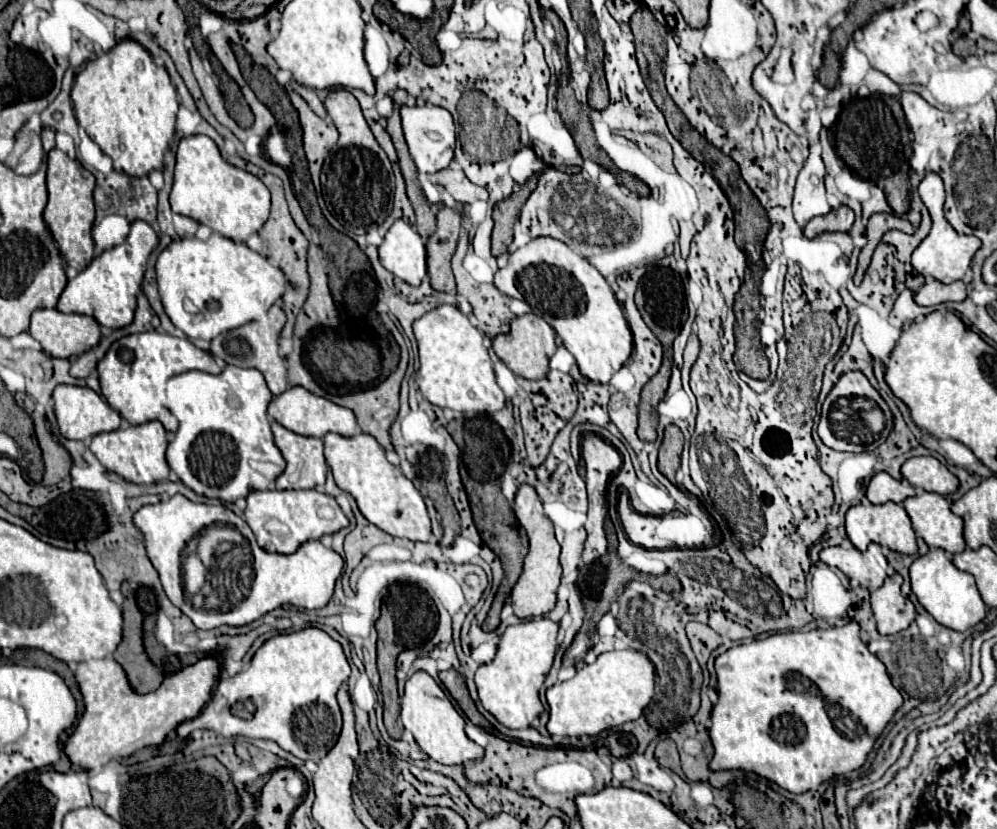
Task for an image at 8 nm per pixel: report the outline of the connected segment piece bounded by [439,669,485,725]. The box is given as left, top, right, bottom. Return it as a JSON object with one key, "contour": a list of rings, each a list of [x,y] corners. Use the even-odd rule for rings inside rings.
{"contour":[[[451,669],[451,671],[443,671],[443,673],[439,673],[439,677],[441,677],[443,685],[447,687],[447,691],[453,695],[453,699],[459,703],[459,707],[463,709],[463,713],[467,715],[467,719],[485,725],[481,713],[477,711],[477,707],[475,707],[471,695],[469,695],[469,691],[467,691],[465,677],[463,677],[461,673],[457,673],[455,669]]]}

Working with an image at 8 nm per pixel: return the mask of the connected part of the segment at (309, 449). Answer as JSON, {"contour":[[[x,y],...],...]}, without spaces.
{"contour":[[[271,425],[273,427],[273,439],[279,447],[283,459],[287,461],[287,469],[283,475],[277,477],[277,489],[315,489],[325,483],[327,475],[327,463],[323,457],[323,441],[317,437],[299,437],[297,433],[291,433],[289,429],[283,429],[283,425]]]}

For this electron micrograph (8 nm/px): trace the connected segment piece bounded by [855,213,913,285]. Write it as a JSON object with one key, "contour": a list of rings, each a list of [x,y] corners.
{"contour":[[[891,213],[871,215],[869,221],[867,221],[867,227],[865,227],[867,245],[861,249],[861,255],[859,255],[859,265],[857,265],[857,273],[855,273],[855,285],[861,283],[865,271],[869,267],[869,263],[871,263],[871,255],[873,255],[877,243],[881,241],[883,233],[889,231],[889,229],[899,229],[903,233],[913,233],[913,225],[907,219],[901,219],[901,217],[891,215]]]}

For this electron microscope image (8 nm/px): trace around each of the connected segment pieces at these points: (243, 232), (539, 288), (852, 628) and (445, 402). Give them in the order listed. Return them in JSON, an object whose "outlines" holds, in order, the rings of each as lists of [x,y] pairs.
{"outlines":[[[[205,135],[185,137],[177,149],[177,165],[175,165],[175,183],[171,189],[171,209],[179,215],[191,217],[201,225],[207,225],[211,231],[243,243],[253,233],[261,231],[269,217],[271,195],[267,187],[251,173],[243,173],[229,165],[213,139]]],[[[537,237],[531,243],[527,243],[525,247],[517,249],[515,253],[509,255],[507,265],[503,269],[499,269],[495,275],[495,285],[499,287],[499,291],[509,295],[509,279],[513,275],[519,277],[519,283],[523,287],[523,299],[531,307],[537,309],[537,313],[555,329],[557,335],[561,335],[563,345],[577,359],[577,365],[579,365],[583,377],[601,381],[601,383],[609,383],[611,375],[615,371],[619,371],[623,367],[623,363],[629,359],[629,355],[633,351],[633,337],[631,337],[629,323],[625,321],[623,311],[621,311],[611,287],[603,279],[603,275],[585,257],[575,253],[569,245],[565,245],[563,241],[551,239],[551,237]]],[[[853,621],[843,627],[775,633],[767,639],[731,647],[715,659],[715,671],[719,701],[711,711],[709,727],[715,747],[711,769],[753,771],[791,793],[805,793],[831,777],[859,769],[903,703],[885,665],[861,641],[859,625]]],[[[441,305],[425,313],[413,323],[413,331],[421,361],[415,381],[429,403],[463,413],[493,413],[505,407],[505,395],[495,383],[493,363],[483,345],[483,333],[475,329],[455,305]]]]}

